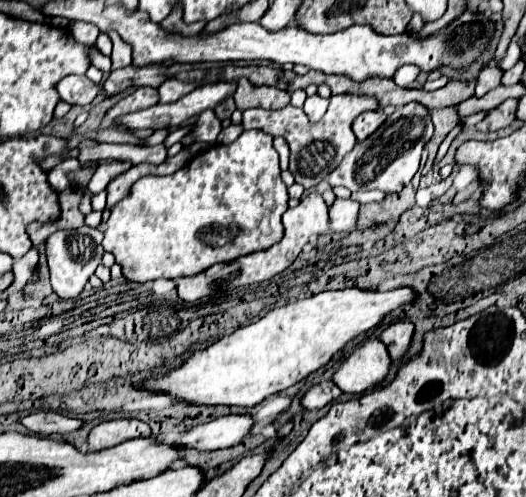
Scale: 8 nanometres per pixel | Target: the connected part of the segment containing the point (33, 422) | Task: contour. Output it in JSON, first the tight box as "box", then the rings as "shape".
{"box":[19,411,83,435],"shape":[[[37,411],[37,413],[29,413],[29,415],[23,415],[19,419],[21,425],[25,425],[31,433],[35,435],[65,435],[65,433],[71,433],[75,429],[79,429],[83,425],[83,421],[77,421],[77,419],[71,419],[71,417],[65,417],[61,413],[55,413],[55,411]]]}

